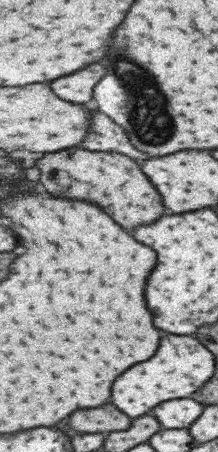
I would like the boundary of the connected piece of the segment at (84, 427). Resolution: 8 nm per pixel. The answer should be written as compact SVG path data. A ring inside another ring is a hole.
M104 405L98 409L74 411L70 415L70 427L80 433L102 433L102 431L126 431L133 419L114 405Z

